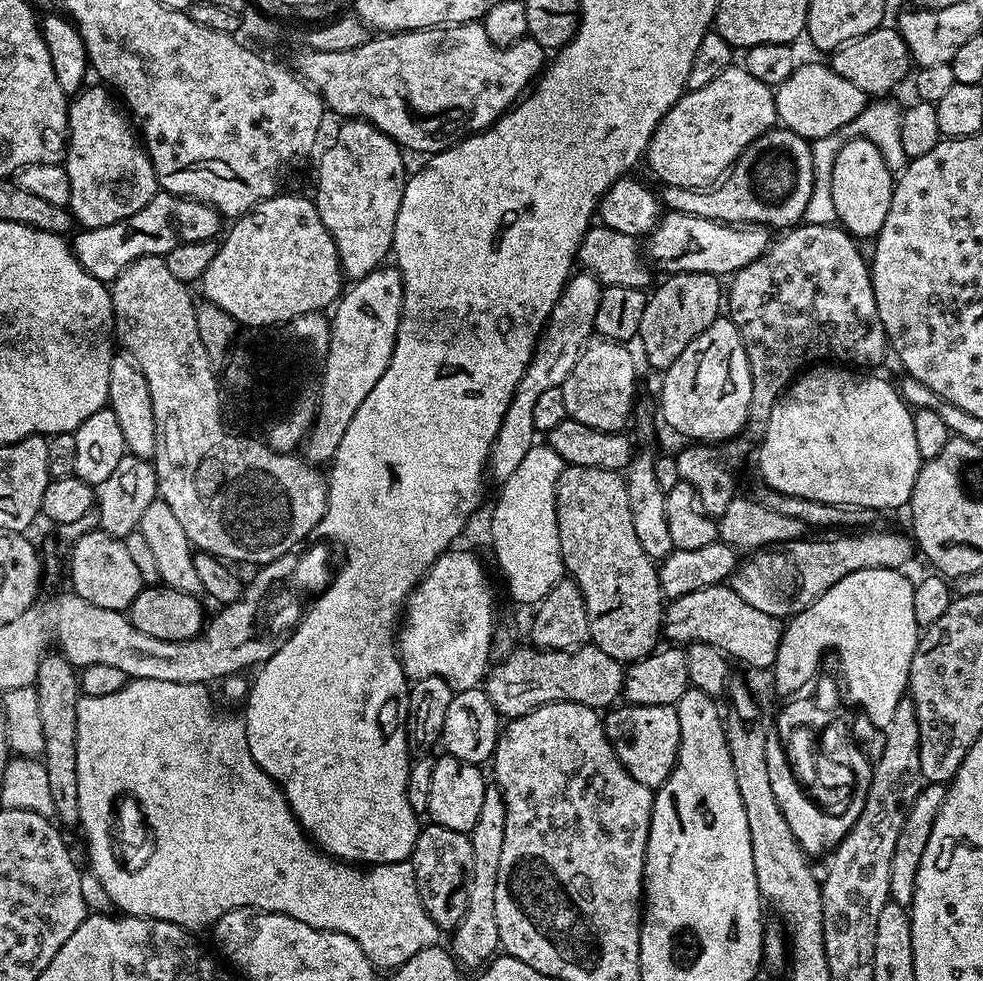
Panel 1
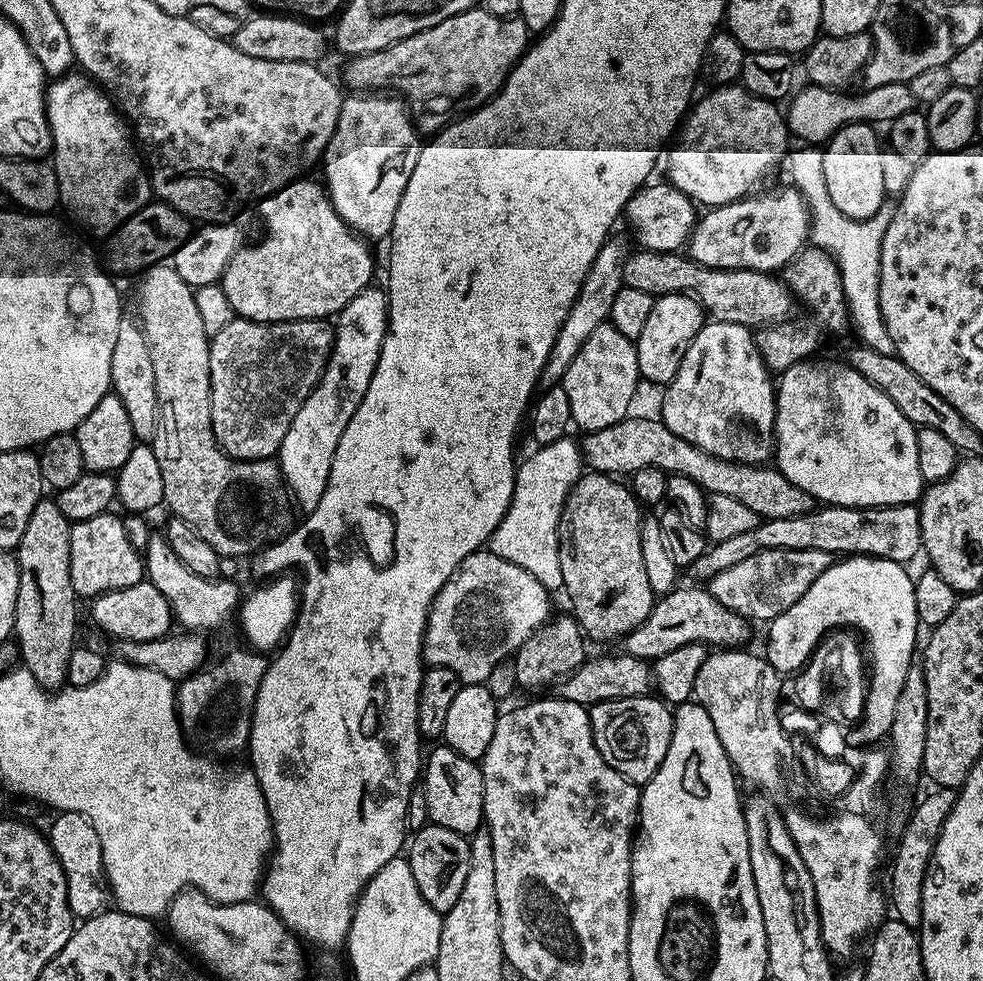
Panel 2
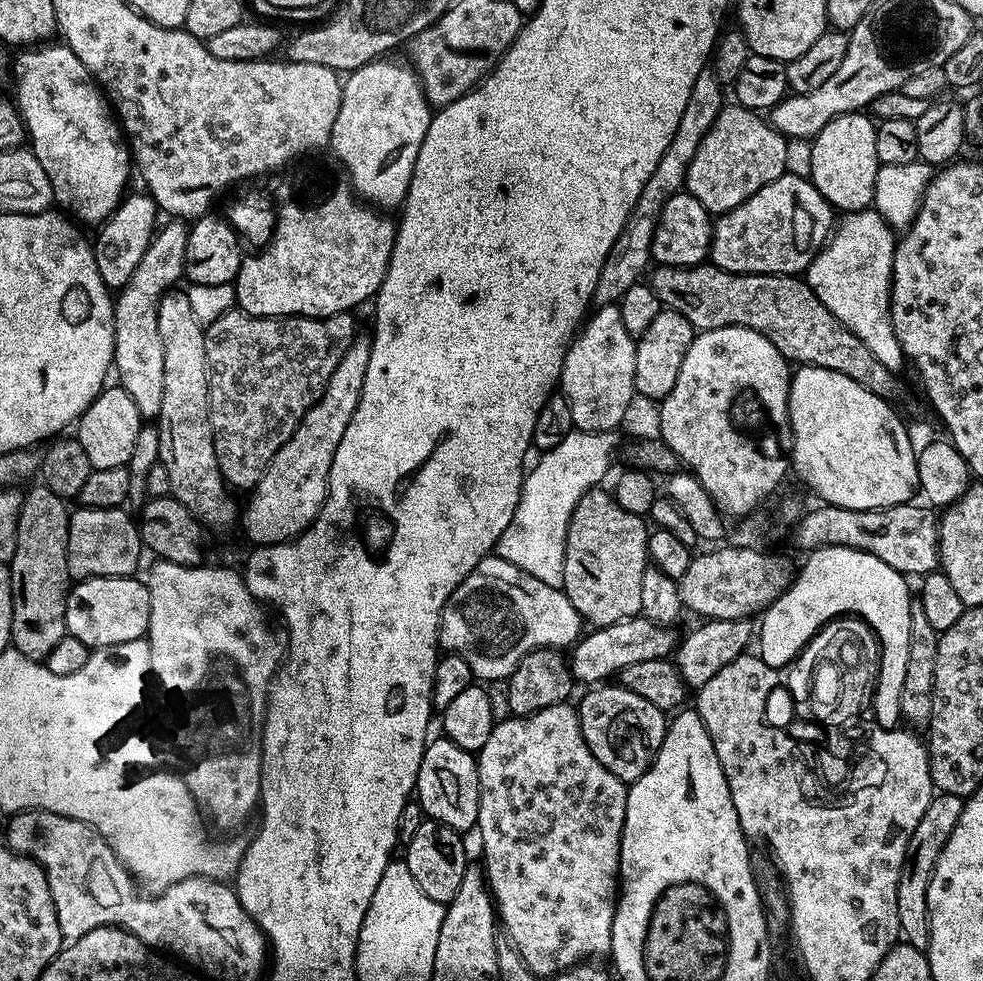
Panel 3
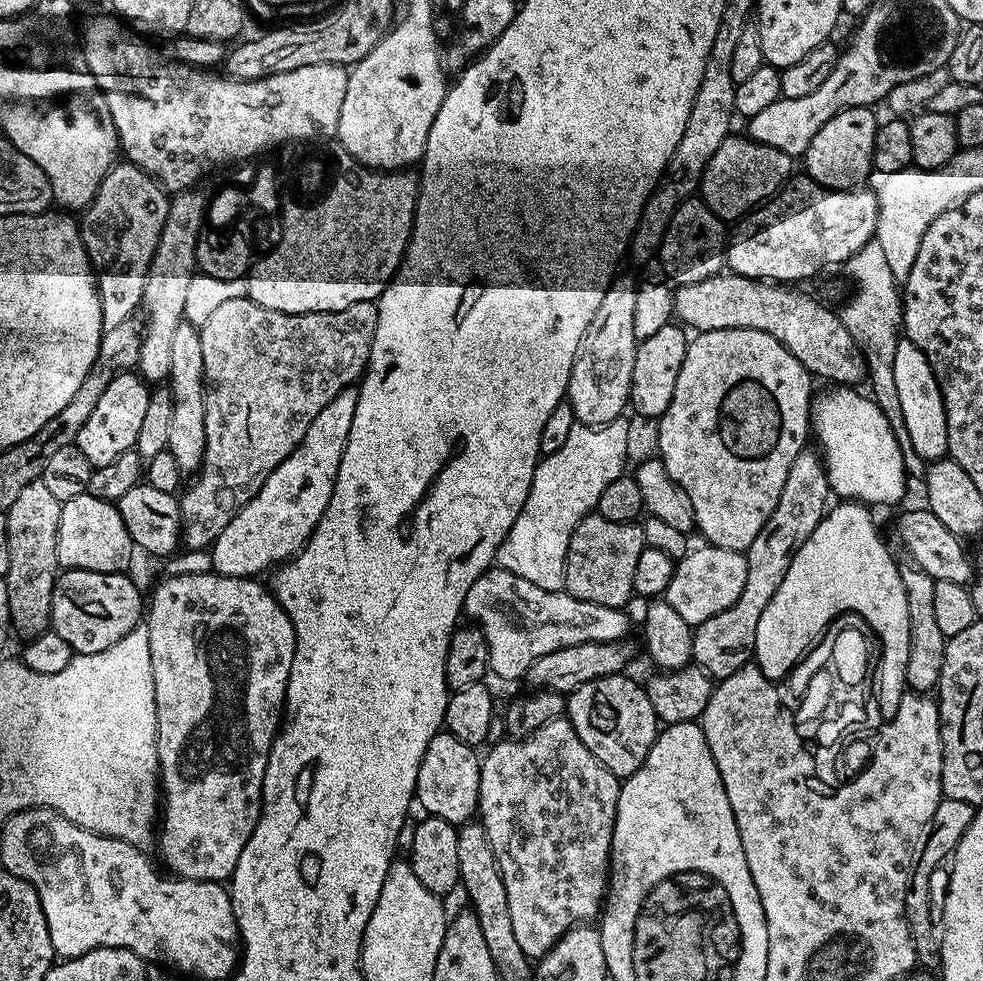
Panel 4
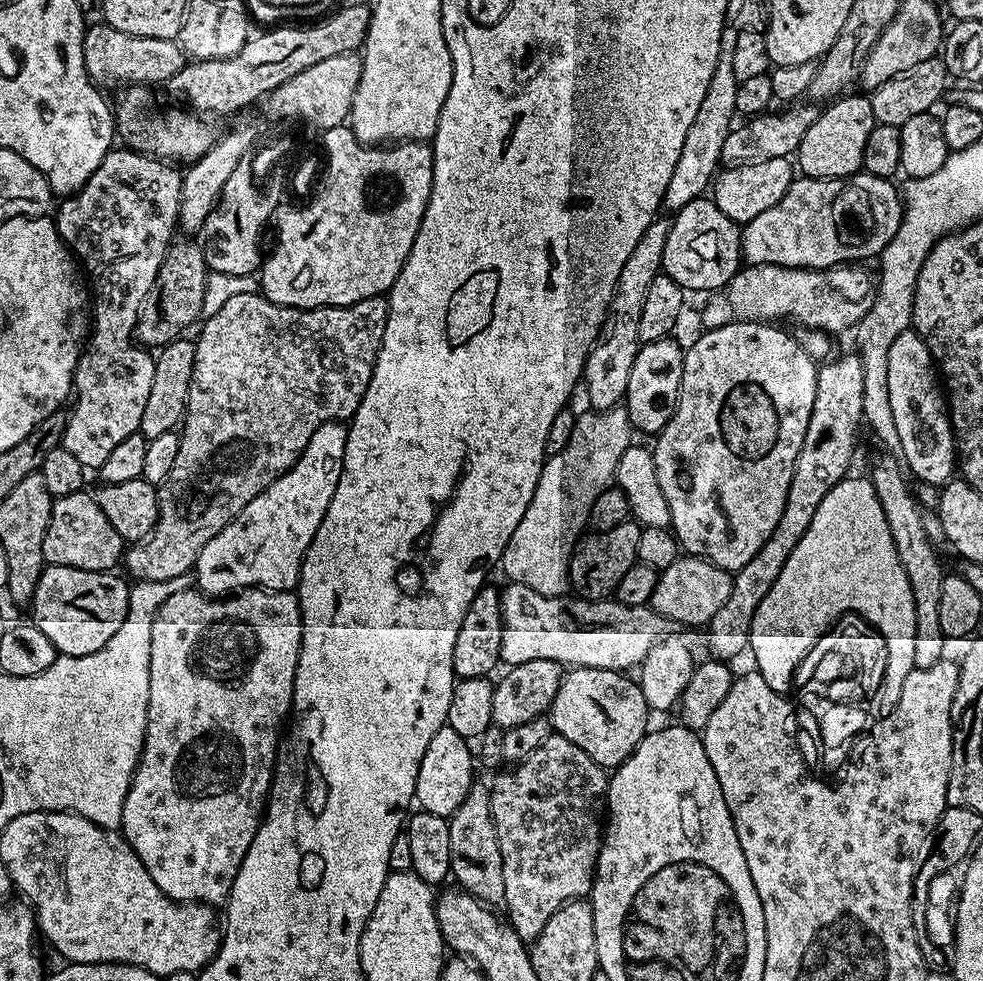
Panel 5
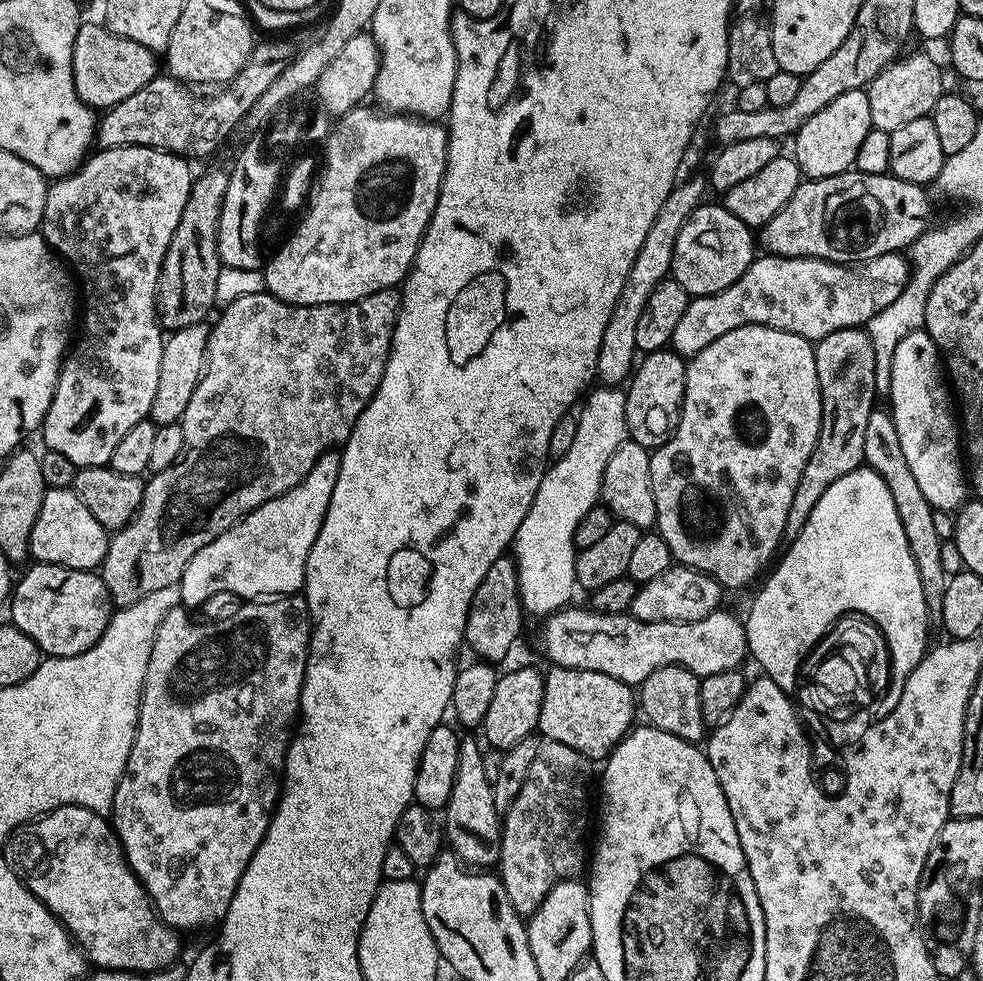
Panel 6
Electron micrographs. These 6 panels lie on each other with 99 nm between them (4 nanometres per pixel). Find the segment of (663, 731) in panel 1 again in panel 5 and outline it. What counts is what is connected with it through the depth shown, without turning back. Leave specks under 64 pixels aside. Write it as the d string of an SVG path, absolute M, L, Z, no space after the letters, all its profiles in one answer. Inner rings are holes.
M572 668L565 671L564 681L558 686L558 694L554 694L554 702L550 709L552 731L562 738L570 738L574 746L586 750L594 762L605 770L615 770L638 746L638 742L649 731L648 716L650 709L646 698L642 698L642 690L635 679L624 672L615 672L609 668Z

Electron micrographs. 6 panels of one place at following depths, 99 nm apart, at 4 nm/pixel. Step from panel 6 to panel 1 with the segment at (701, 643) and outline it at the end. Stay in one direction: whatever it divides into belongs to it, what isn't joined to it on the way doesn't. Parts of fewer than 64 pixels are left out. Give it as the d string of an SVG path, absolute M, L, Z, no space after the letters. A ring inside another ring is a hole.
M449 550L428 569L428 575L408 595L398 628L400 665L409 681L440 676L456 692L477 687L490 671L492 636L496 633L496 596L492 593L492 580L480 560L472 552Z

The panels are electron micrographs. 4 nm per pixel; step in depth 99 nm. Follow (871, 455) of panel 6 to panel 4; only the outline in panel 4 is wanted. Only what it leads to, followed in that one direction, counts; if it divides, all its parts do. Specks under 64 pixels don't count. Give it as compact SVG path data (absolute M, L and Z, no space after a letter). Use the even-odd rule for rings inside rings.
M904 562L899 565L902 590L906 590L906 614L910 618L910 654L906 654L906 685L913 692L931 693L942 674L946 654L946 638L938 627L934 611L936 581L918 565Z

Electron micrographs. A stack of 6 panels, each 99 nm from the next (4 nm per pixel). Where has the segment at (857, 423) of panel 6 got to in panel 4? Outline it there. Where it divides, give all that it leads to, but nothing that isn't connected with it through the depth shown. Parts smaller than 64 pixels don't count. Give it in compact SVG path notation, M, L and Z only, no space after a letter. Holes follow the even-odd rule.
M805 446L798 458L794 458L790 474L786 474L786 483L778 497L778 506L774 506L774 514L766 518L766 526L762 526L762 530L758 530L758 538L750 542L746 553L746 586L738 602L734 602L734 606L722 610L714 618L706 618L706 622L695 625L692 658L713 681L722 681L734 674L734 670L742 670L742 666L746 666L755 657L756 635L762 610L770 606L770 598L774 598L778 586L782 586L782 578L786 578L786 570L790 570L794 554L798 554L800 547L824 520L830 508L828 496L830 497L828 471L824 468L821 453L815 447Z

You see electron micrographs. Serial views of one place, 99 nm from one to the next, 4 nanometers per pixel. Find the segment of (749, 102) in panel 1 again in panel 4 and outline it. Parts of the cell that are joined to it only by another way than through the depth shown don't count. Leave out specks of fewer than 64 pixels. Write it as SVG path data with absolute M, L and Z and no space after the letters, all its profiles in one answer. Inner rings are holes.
M736 135L727 136L722 146L714 150L714 158L710 158L700 179L699 195L704 204L725 222L739 221L764 201L771 200L793 175L793 157L774 150L774 146L756 144L747 135Z

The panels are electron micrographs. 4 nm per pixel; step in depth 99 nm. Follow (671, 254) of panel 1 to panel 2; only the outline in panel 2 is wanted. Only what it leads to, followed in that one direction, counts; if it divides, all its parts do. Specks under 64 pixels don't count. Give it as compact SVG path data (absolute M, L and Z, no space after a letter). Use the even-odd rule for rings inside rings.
M793 186L756 195L708 208L705 216L703 213L697 219L688 239L686 252L690 259L703 268L741 268L769 274L787 268L810 240L807 204Z

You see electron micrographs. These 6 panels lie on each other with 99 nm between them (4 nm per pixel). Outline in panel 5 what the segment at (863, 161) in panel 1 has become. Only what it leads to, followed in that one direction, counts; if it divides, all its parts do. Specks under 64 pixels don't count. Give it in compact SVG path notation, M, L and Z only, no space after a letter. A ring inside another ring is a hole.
M844 94L833 99L825 112L817 115L814 126L806 130L798 153L798 168L805 177L813 180L843 180L846 176L857 175L863 169L862 150L866 150L866 138L877 124L872 109L872 101L867 95L850 96Z

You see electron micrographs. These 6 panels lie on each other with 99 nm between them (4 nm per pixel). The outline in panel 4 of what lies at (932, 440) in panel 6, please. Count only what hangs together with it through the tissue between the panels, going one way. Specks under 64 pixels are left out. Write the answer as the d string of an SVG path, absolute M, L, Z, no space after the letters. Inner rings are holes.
M900 338L897 342L897 353L894 355L894 381L898 386L898 402L902 402L902 418L906 418L907 443L912 443L913 450L924 459L924 462L945 459L948 456L948 427L944 399L934 378L934 370L930 370L930 362L926 362L926 354L922 354L922 350L918 350L918 346L914 346L914 342L906 338Z

